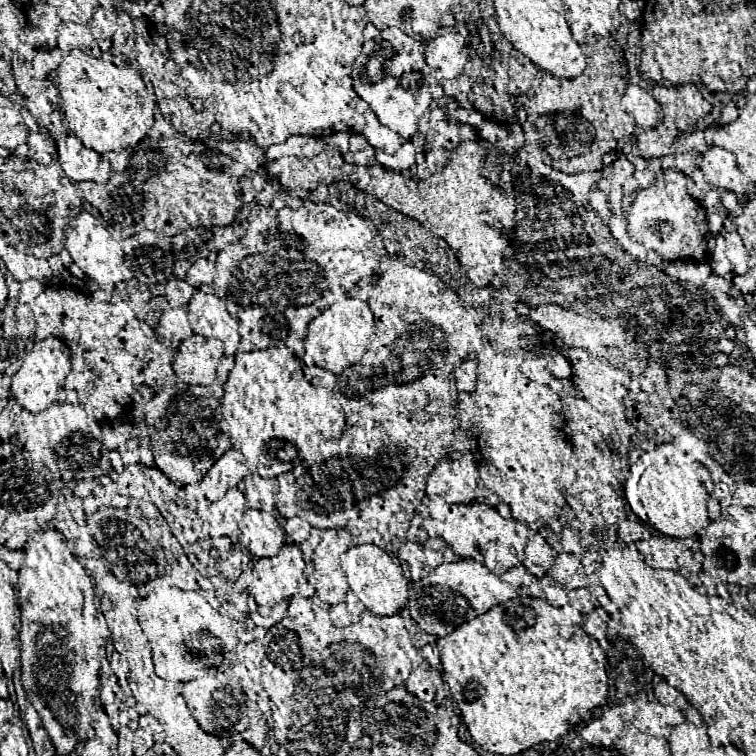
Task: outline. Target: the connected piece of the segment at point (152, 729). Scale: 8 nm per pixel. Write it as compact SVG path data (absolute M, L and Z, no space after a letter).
M142 715L142 717L138 719L138 725L140 725L142 731L146 731L146 733L150 733L150 735L162 733L162 727L158 725L158 721L156 721L152 715Z

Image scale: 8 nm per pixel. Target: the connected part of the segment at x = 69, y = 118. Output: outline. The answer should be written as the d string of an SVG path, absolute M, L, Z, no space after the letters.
M72 49L64 53L56 69L56 79L58 79L58 85L56 85L58 95L64 105L64 119L86 149L94 149L96 153L120 151L120 149L126 149L128 145L134 145L148 133L152 125L152 115L154 115L154 99L148 93L148 87L140 77L140 73L134 71L132 67L114 65L108 59L88 55L80 49Z

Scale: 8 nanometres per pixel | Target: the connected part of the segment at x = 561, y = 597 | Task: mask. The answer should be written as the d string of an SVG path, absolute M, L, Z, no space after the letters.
M546 573L546 575L540 579L540 583L542 583L542 589L544 589L544 593L546 593L546 603L548 603L548 605L562 607L562 605L568 603L566 589L562 589L562 587L554 581L554 577L550 577L550 573Z

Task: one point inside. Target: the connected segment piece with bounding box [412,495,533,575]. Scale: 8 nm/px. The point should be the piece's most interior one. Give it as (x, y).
(474, 531)

